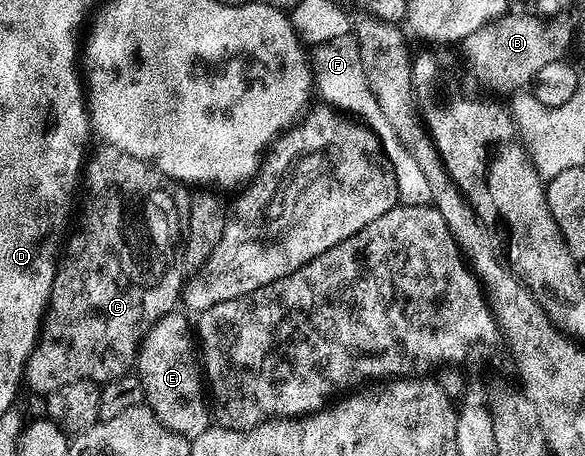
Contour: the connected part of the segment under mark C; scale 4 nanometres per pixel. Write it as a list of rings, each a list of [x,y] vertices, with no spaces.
[[[108,144],[98,147],[94,154],[92,151],[88,155],[83,166],[83,193],[79,202],[85,207],[81,210],[81,227],[68,235],[69,243],[68,238],[64,243],[49,306],[41,322],[41,335],[25,365],[24,385],[40,396],[63,388],[63,384],[75,384],[75,380],[104,384],[130,373],[149,330],[160,318],[178,309],[187,281],[182,257],[183,206],[173,195],[179,190],[178,183],[149,163],[131,156],[131,152],[123,152],[123,148]]]

